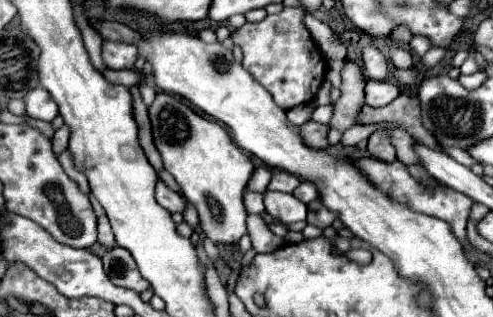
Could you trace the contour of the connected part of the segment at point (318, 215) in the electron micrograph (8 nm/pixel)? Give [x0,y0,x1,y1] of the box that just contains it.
[308,198,338,228]

